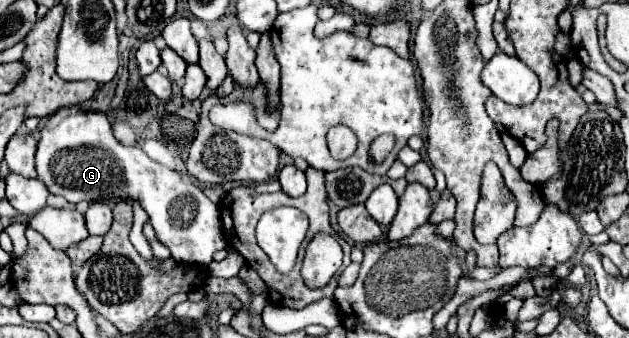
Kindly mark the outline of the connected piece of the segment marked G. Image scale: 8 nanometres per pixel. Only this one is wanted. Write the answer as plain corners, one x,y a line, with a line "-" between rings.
70,106
52,114
40,130
36,172
52,194
72,204
82,200
94,202
108,196
138,200
156,230
156,238
170,250
178,264
208,268
214,252
228,244
222,230
220,208
210,202
198,186
186,184
180,174
150,160
138,146
118,144
102,112

